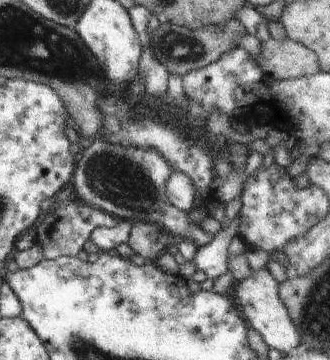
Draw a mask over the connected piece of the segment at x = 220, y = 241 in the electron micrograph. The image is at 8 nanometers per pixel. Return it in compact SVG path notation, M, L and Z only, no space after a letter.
M238 214L228 228L223 228L210 238L209 244L198 247L192 258L198 273L203 272L206 278L215 280L227 272L228 248L231 239L238 234Z

